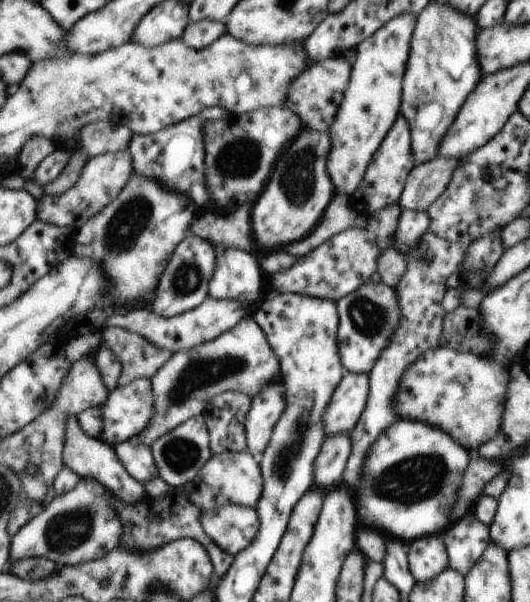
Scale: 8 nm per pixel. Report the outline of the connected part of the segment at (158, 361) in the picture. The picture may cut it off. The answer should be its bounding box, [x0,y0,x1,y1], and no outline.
[102,326,175,386]

